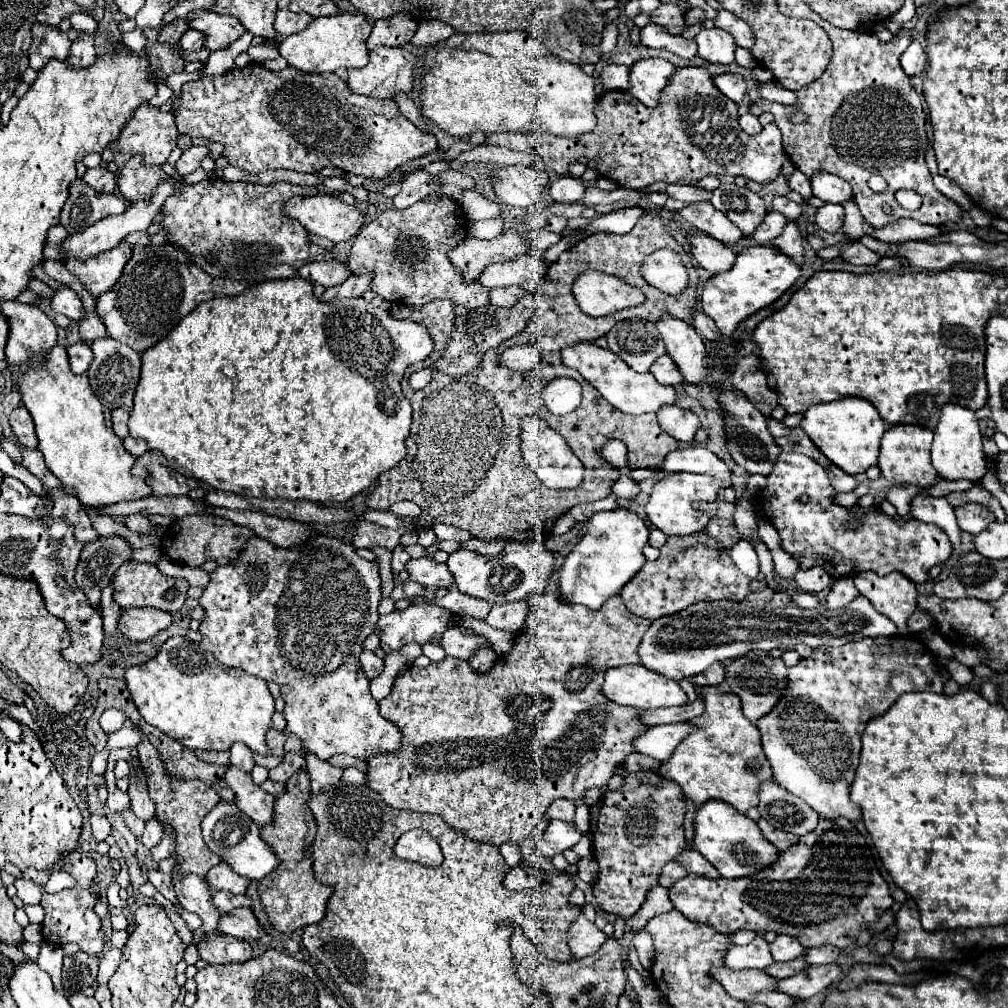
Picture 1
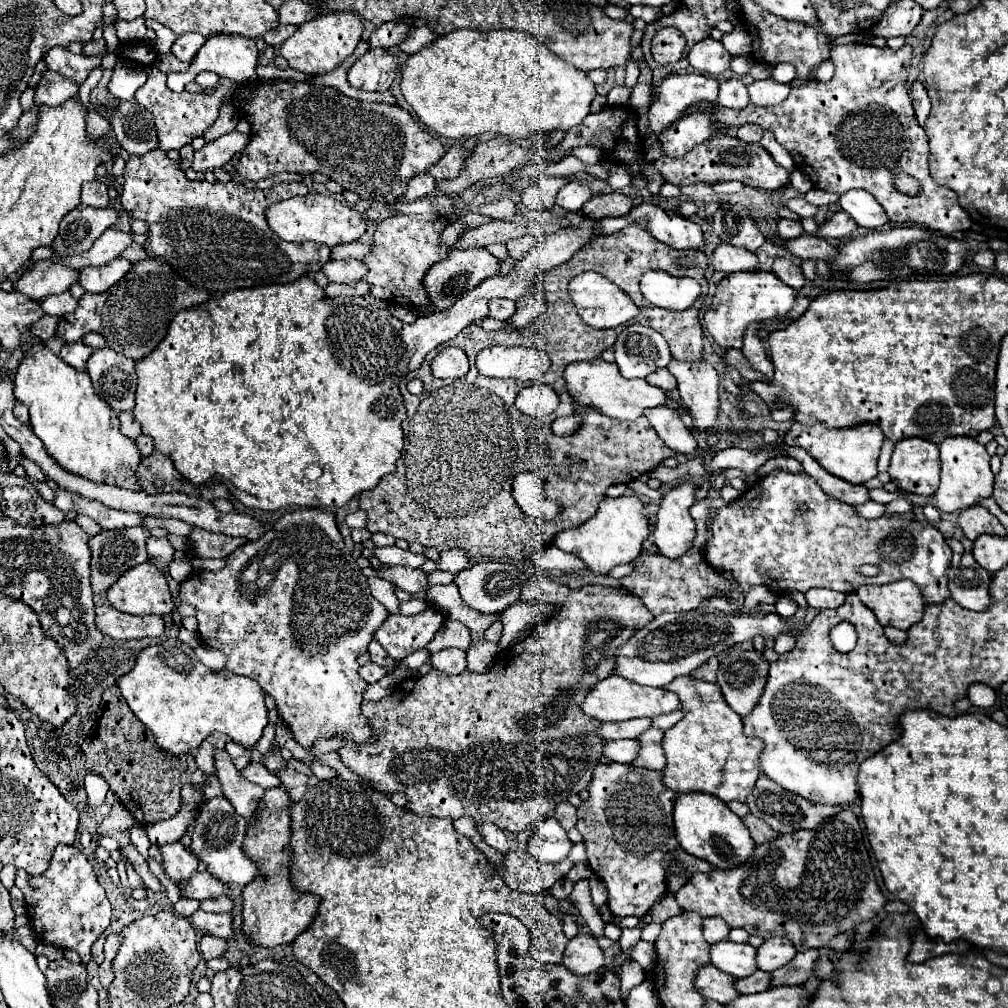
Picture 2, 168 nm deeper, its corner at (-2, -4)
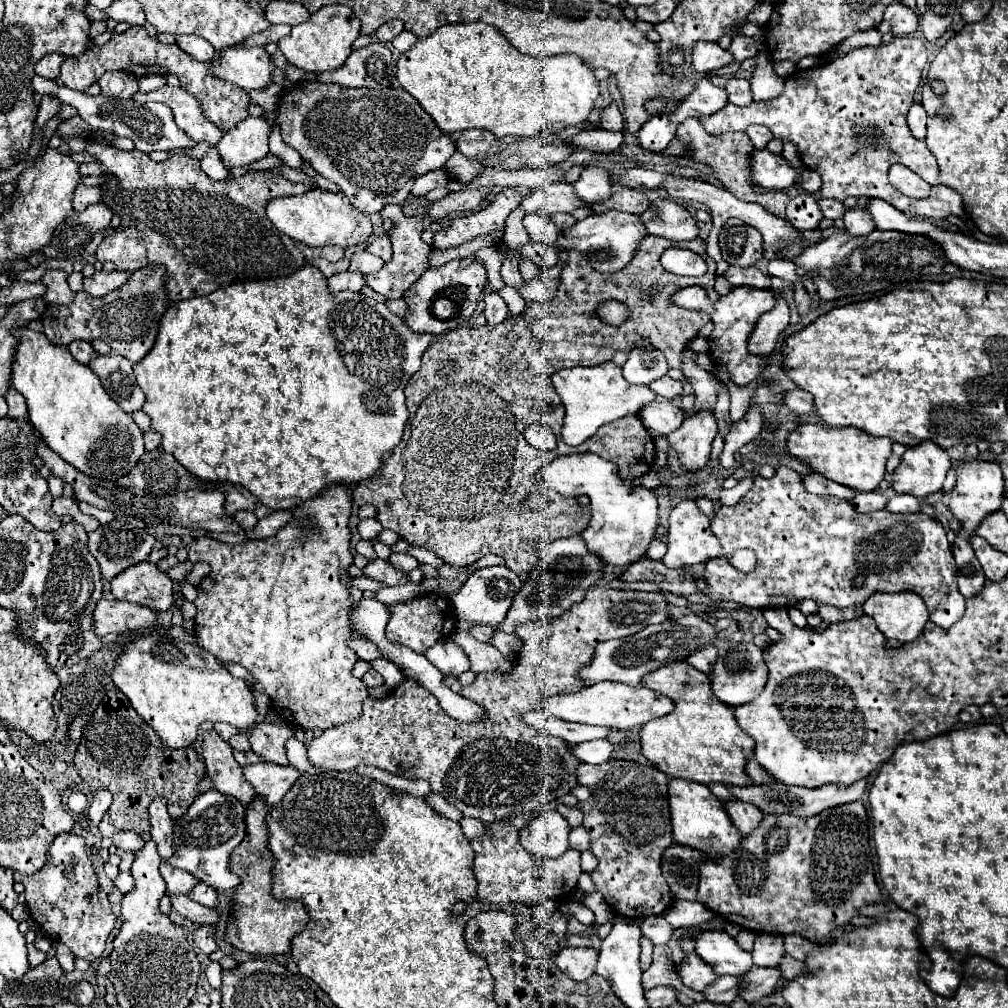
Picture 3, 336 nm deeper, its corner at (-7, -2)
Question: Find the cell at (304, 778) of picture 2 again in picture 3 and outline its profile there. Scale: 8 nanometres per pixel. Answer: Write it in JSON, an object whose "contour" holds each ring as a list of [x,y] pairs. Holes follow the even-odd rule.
{"contour":[[[260,762],[260,764],[250,764],[244,766],[244,776],[246,780],[256,788],[258,796],[266,800],[268,806],[274,806],[282,802],[284,794],[298,782],[302,776],[294,766],[278,766],[270,762]]]}

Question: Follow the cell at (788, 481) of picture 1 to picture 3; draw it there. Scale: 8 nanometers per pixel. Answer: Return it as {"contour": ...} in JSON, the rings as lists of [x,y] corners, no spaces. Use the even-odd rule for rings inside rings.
{"contour":[[[778,466],[772,478],[754,478],[752,490],[734,506],[720,506],[714,514],[714,536],[722,546],[722,556],[706,562],[704,578],[708,582],[706,594],[712,600],[734,600],[738,604],[750,608],[768,608],[768,606],[796,606],[804,598],[812,598],[814,602],[832,604],[838,608],[864,604],[864,600],[876,592],[902,592],[910,590],[924,598],[930,620],[942,628],[950,628],[964,614],[964,596],[956,586],[954,576],[954,556],[952,546],[946,540],[946,532],[938,520],[928,514],[892,514],[886,510],[876,510],[868,514],[856,512],[846,500],[832,496],[816,496],[804,490],[800,476],[786,468]],[[748,548],[756,552],[756,568],[748,574],[736,570],[728,562],[728,554],[734,550]],[[856,574],[866,576],[866,584],[862,588],[852,588],[852,580]]]}

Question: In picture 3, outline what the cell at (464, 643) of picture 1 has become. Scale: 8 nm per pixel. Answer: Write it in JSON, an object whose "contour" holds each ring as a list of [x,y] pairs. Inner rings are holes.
{"contour":[[[440,640],[436,646],[426,650],[426,658],[444,674],[444,676],[458,676],[466,670],[470,670],[468,656],[460,646],[456,646],[450,640]]]}

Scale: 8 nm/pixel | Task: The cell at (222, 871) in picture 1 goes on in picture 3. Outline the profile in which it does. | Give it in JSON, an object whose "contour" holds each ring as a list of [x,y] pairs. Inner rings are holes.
{"contour":[[[160,864],[160,874],[164,876],[166,880],[166,886],[168,886],[168,894],[172,896],[178,896],[178,894],[190,894],[192,888],[198,884],[198,878],[188,874],[186,870],[180,870],[180,868],[174,868],[174,866],[168,866],[168,864]]]}

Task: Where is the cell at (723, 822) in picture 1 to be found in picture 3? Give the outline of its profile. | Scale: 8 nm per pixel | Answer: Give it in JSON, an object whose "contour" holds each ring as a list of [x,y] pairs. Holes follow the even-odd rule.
{"contour":[[[674,778],[670,780],[670,818],[672,818],[672,832],[678,844],[696,848],[710,856],[728,856],[732,854],[742,840],[740,830],[730,822],[728,812],[724,810],[722,802],[710,792],[708,786],[698,782],[688,782]]]}

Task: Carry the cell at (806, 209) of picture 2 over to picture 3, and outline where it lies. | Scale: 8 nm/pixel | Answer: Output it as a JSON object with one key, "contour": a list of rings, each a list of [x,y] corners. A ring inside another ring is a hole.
{"contour":[[[820,198],[820,200],[818,200],[818,206],[820,206],[824,218],[830,218],[830,220],[838,220],[838,218],[842,218],[842,214],[846,212],[844,204],[838,202],[838,200],[822,200],[822,198]]]}

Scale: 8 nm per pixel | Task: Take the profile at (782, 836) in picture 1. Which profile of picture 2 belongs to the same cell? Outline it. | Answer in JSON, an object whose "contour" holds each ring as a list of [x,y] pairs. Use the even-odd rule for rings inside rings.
{"contour":[[[747,814],[747,816],[743,818],[743,822],[745,822],[751,838],[755,840],[755,844],[763,844],[763,842],[769,842],[769,840],[775,840],[775,836],[777,836],[777,832],[771,830],[771,828],[769,828],[763,820],[759,820],[757,816]]]}

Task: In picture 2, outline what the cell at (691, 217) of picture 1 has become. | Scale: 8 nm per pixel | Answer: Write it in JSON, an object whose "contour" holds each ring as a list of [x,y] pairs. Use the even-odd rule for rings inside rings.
{"contour":[[[719,244],[717,250],[713,252],[713,260],[711,260],[715,270],[721,270],[725,274],[731,272],[755,272],[759,268],[757,256],[751,254],[745,248],[733,248],[727,244]]]}

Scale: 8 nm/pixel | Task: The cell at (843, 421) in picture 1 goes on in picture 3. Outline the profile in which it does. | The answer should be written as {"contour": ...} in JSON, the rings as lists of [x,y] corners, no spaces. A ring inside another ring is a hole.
{"contour":[[[800,424],[788,438],[788,452],[810,462],[810,470],[850,486],[858,492],[872,492],[884,480],[886,460],[892,454],[892,440],[864,434],[856,428],[824,428],[820,424]]]}

